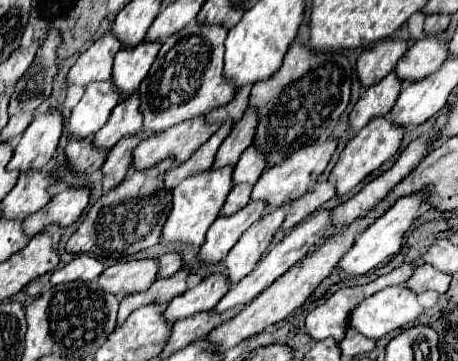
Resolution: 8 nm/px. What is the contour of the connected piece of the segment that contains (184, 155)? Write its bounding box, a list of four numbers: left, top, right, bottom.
[129,118,219,172]

